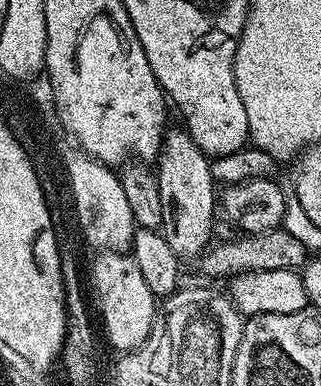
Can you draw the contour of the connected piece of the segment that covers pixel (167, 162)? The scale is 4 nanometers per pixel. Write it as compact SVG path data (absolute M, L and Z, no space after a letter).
M168 129L163 135L163 149L157 159L157 177L161 192L161 233L177 258L198 259L212 245L211 225L217 214L217 183L211 175L211 164L207 155L193 144L186 129Z

